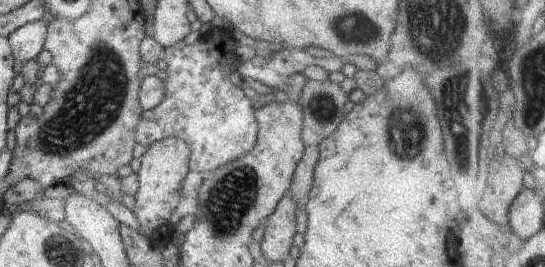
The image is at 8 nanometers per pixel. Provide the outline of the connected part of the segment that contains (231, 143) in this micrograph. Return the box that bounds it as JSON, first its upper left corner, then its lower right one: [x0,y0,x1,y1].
[135,29,258,171]

